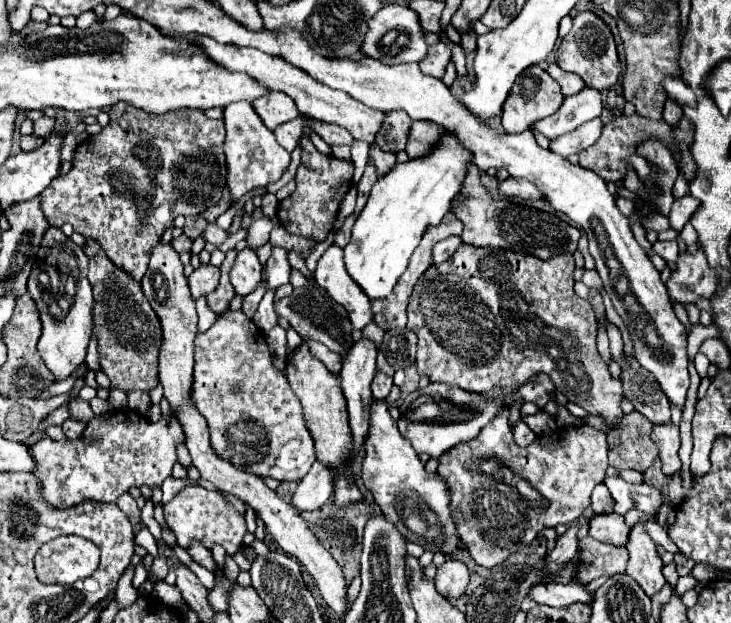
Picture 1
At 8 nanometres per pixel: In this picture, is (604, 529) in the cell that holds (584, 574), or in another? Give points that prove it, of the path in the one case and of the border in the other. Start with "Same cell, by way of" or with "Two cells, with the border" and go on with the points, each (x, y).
Two cells, with the border (590, 536), (593, 539), (596, 539), (597, 541), (608, 543), (609, 545), (614, 545), (615, 547), (626, 547)

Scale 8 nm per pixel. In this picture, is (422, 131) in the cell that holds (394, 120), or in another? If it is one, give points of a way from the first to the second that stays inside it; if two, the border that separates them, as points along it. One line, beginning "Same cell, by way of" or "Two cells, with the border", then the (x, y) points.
Two cells, with the border (405, 150), (412, 121)

